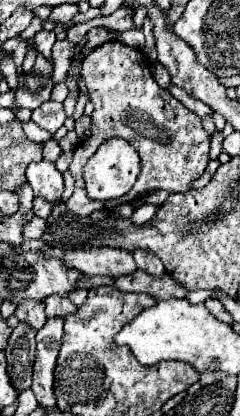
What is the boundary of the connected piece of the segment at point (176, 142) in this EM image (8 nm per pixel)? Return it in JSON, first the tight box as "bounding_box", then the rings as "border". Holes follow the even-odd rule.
{"bounding_box":[66,41,210,217],"border":[[[108,41],[96,47],[82,61],[82,77],[88,85],[88,97],[94,103],[92,133],[74,149],[74,159],[70,163],[70,173],[74,177],[74,193],[66,201],[66,207],[78,217],[88,217],[98,209],[114,209],[122,203],[134,201],[144,191],[164,189],[168,193],[188,191],[192,181],[196,181],[210,161],[210,135],[202,129],[200,119],[188,111],[180,101],[176,101],[168,91],[160,89],[152,77],[150,65],[140,49],[128,47],[120,41]],[[110,137],[122,137],[132,143],[142,159],[142,173],[138,181],[122,199],[114,201],[92,201],[86,195],[82,167],[96,153],[98,145]]]}

